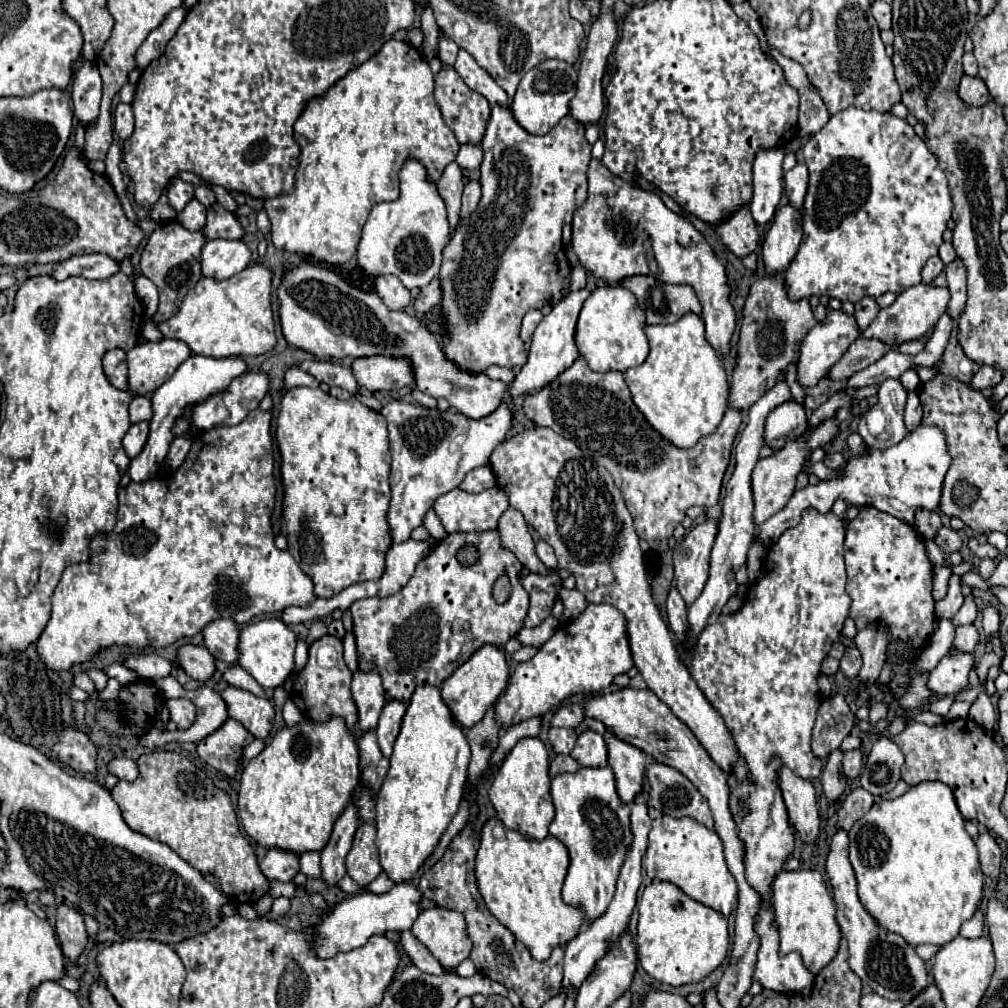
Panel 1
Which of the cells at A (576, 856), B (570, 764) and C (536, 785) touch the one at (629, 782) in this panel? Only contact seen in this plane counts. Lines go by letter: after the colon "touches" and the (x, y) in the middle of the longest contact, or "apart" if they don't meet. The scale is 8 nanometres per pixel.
A: touches (615, 786)
B: apart
C: apart

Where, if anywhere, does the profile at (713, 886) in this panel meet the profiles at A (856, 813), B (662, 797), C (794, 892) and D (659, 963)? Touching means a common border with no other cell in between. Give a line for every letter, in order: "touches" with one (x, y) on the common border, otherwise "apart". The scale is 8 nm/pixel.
A: apart
B: touches (690, 818)
C: apart
D: touches (690, 896)

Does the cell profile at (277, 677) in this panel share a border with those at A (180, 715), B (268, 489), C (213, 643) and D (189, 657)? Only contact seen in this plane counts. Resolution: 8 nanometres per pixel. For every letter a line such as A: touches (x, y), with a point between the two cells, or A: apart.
A: apart
B: touches (259, 618)
C: touches (238, 647)
D: apart

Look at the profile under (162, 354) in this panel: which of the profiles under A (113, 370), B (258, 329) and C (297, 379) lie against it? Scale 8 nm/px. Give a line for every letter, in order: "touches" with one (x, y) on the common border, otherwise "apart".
A: touches (127, 370)
B: touches (181, 341)
C: apart

